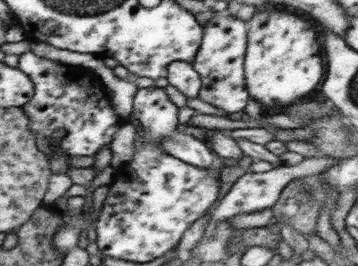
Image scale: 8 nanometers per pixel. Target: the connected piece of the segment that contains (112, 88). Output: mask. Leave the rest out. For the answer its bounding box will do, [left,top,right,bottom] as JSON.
[29,42,138,120]

